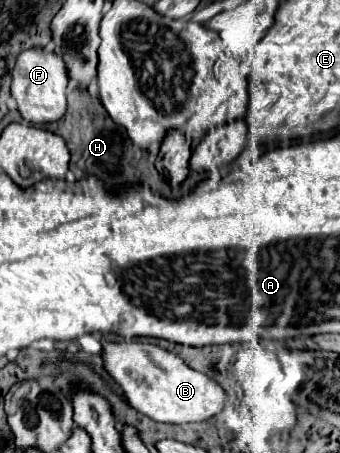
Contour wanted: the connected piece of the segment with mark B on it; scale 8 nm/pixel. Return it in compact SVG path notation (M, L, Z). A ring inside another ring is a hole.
M96 335L102 343L102 367L120 385L126 399L134 409L146 417L162 423L190 423L206 421L220 413L226 405L224 389L204 373L190 369L178 355L158 347L136 341L108 343Z

